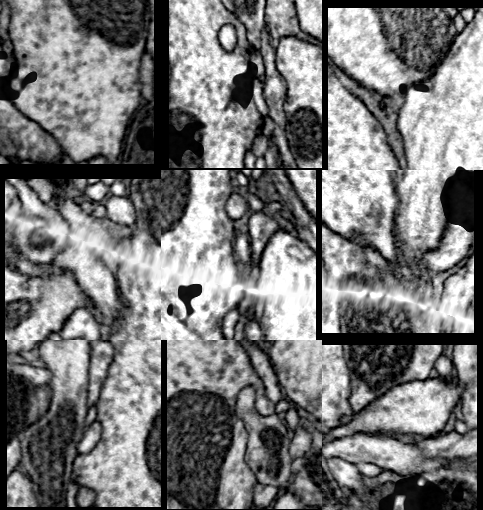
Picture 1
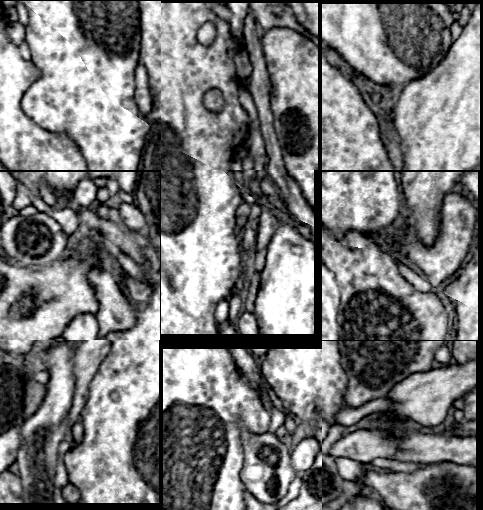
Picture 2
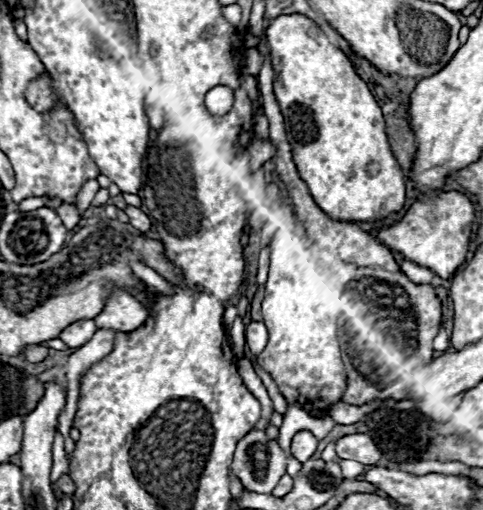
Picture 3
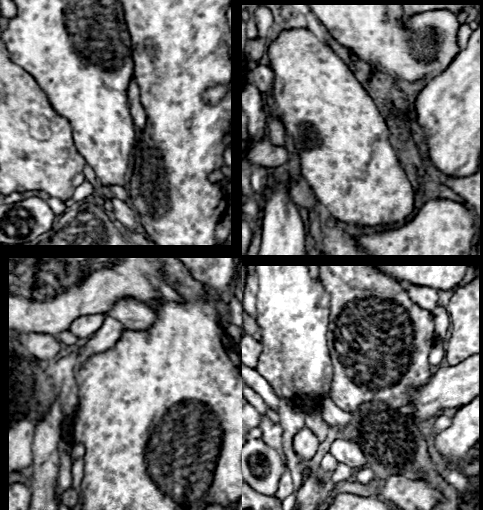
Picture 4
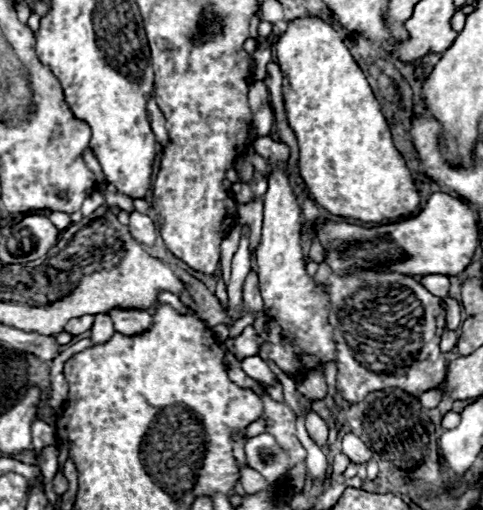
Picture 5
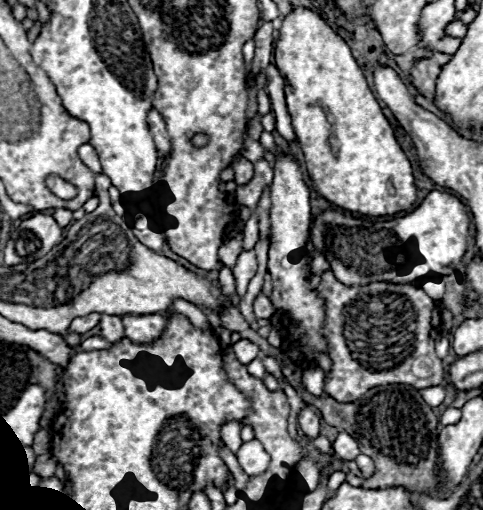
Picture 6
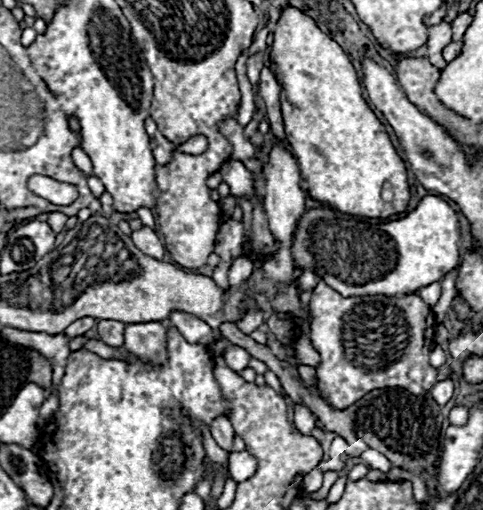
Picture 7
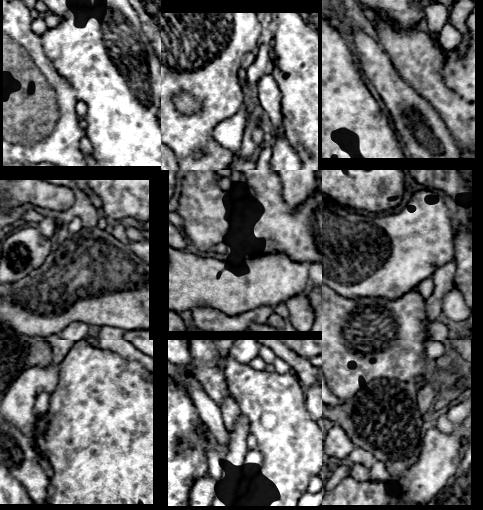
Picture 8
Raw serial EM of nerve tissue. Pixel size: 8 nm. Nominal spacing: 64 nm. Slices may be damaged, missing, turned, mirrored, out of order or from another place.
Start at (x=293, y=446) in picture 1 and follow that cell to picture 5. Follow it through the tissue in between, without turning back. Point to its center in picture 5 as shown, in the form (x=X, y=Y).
(x=318, y=430)

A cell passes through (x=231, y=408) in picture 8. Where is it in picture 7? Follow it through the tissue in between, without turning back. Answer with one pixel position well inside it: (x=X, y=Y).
(x=222, y=430)

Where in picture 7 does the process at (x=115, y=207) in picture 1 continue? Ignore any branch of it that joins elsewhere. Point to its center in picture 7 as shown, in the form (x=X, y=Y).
(x=146, y=240)

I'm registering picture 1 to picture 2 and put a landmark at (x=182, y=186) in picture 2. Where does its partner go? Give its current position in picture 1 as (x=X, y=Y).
(x=174, y=179)

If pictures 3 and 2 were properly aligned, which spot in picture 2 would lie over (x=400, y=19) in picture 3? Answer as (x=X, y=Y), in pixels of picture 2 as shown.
(x=392, y=18)

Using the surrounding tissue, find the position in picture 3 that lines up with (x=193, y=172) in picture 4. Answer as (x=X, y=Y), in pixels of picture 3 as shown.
(x=215, y=181)

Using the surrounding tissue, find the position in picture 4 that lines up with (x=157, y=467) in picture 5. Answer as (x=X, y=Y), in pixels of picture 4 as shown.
(x=167, y=472)

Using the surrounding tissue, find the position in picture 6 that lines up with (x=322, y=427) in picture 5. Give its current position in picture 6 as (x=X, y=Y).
(x=313, y=427)

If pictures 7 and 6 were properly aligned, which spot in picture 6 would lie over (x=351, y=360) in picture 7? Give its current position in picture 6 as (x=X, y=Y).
(x=357, y=355)

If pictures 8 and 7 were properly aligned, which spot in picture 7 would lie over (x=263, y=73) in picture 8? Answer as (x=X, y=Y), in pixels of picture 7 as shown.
(x=261, y=66)

